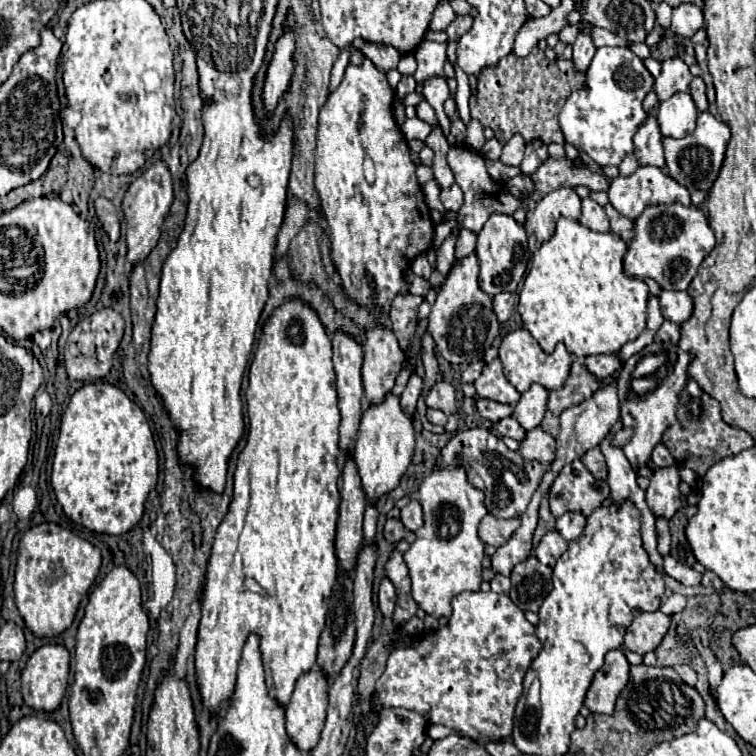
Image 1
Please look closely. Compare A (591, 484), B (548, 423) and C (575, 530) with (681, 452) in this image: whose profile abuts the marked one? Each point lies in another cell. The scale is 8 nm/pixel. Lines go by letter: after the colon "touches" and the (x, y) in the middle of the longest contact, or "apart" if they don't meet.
A: apart
B: apart
C: apart

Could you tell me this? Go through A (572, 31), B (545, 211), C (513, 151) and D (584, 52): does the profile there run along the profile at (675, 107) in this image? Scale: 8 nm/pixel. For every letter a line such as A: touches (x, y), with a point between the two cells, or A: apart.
A: apart
B: apart
C: apart
D: apart

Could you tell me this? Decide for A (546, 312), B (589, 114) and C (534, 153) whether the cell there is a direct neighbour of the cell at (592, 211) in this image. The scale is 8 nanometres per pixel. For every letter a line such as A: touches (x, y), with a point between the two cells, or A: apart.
A: touches (590, 228)
B: apart
C: apart

